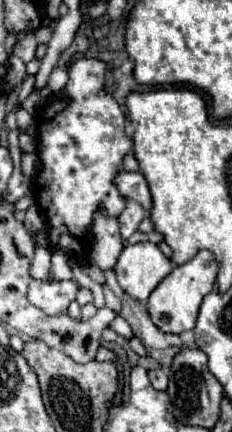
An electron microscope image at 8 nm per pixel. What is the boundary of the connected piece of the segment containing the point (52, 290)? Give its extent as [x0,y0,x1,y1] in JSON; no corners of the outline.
[29,281,79,315]

